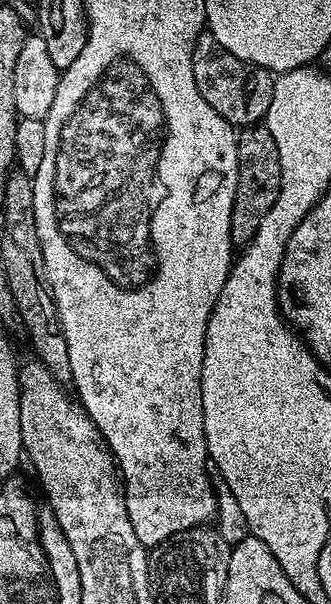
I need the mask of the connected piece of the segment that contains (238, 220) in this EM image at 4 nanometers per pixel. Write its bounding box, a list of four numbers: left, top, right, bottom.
[231,126,280,245]

